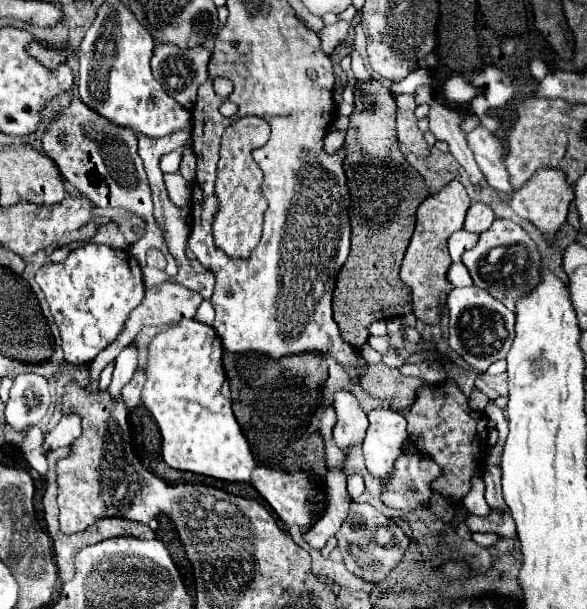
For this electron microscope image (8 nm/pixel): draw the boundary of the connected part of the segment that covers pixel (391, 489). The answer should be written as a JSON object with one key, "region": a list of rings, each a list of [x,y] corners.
{"region":[[[402,454],[394,464],[394,478],[386,484],[382,500],[390,508],[420,508],[432,496],[430,482],[442,476],[438,464],[422,454]]]}

